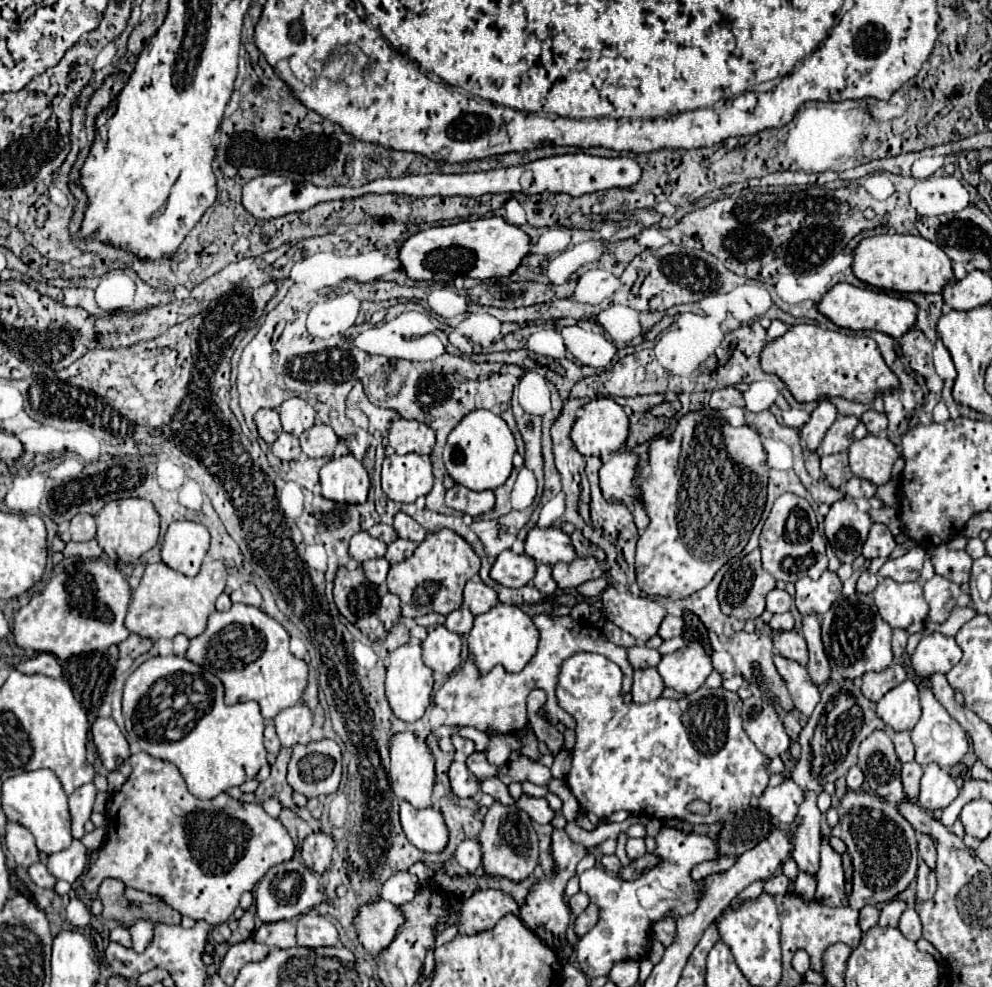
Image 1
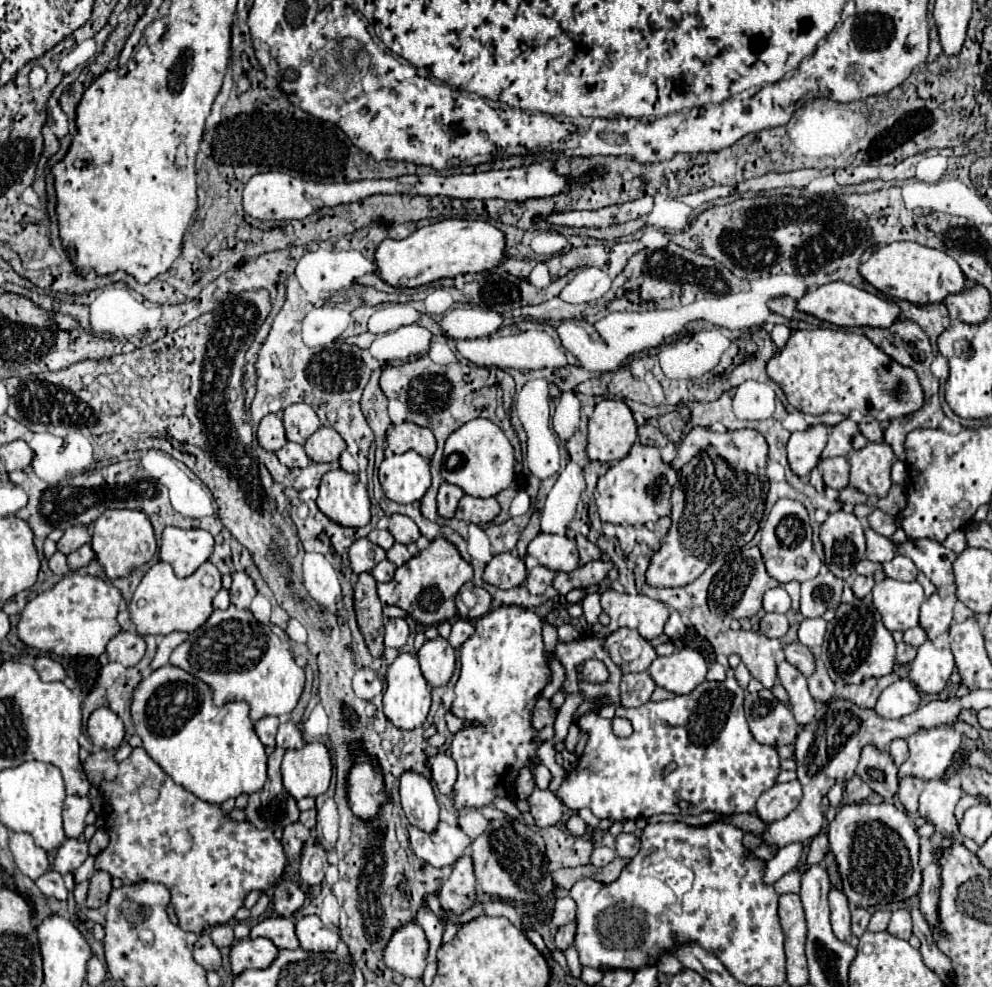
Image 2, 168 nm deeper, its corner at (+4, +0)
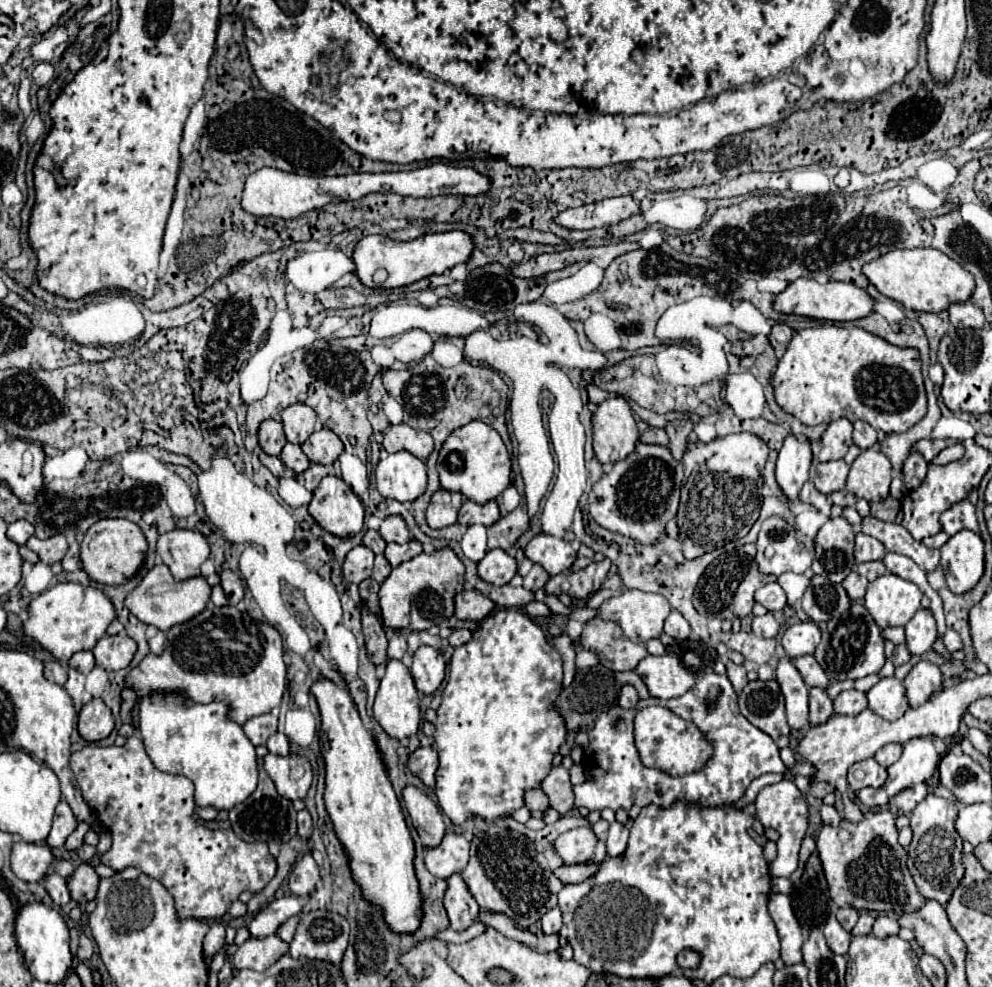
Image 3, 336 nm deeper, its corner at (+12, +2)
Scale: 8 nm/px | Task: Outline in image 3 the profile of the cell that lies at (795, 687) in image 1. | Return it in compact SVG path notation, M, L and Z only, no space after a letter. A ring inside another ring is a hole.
M782 657L776 667L776 681L780 683L786 699L788 725L792 729L806 729L808 725L808 687L804 685L798 669L788 657Z

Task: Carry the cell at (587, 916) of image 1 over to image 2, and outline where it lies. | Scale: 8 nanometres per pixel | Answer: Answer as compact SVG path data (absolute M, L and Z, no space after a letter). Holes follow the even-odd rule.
M570 923L566 927L560 927L558 933L556 933L556 937L554 937L556 947L564 951L568 945L572 945L574 943L574 931L576 931L576 923Z

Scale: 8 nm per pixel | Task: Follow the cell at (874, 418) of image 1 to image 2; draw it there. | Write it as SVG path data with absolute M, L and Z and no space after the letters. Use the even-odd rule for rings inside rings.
M864 415L860 419L860 433L868 439L868 441L874 441L874 443L882 443L884 441L884 433L882 433L882 425L870 417L870 415Z

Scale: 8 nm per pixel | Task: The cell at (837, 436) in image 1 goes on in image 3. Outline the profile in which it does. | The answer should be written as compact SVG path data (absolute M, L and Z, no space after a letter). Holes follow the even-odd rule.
M846 419L832 421L820 439L820 461L842 459L852 443L852 423Z

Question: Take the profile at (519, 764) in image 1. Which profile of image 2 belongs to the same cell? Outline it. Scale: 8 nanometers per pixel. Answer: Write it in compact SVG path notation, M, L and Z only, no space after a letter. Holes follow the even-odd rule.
M538 765L538 767L536 767L534 777L536 777L536 783L538 783L540 789L548 789L548 785L550 785L550 781L552 781L552 775L550 775L550 771L548 771L544 765Z

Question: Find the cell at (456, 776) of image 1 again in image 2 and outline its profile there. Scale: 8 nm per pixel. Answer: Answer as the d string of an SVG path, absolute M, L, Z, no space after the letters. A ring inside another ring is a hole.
M438 753L426 759L426 765L432 771L432 779L438 787L438 791L442 795L452 795L452 787L454 787L454 779L458 775L456 767L454 767L454 759L450 759L448 753Z

